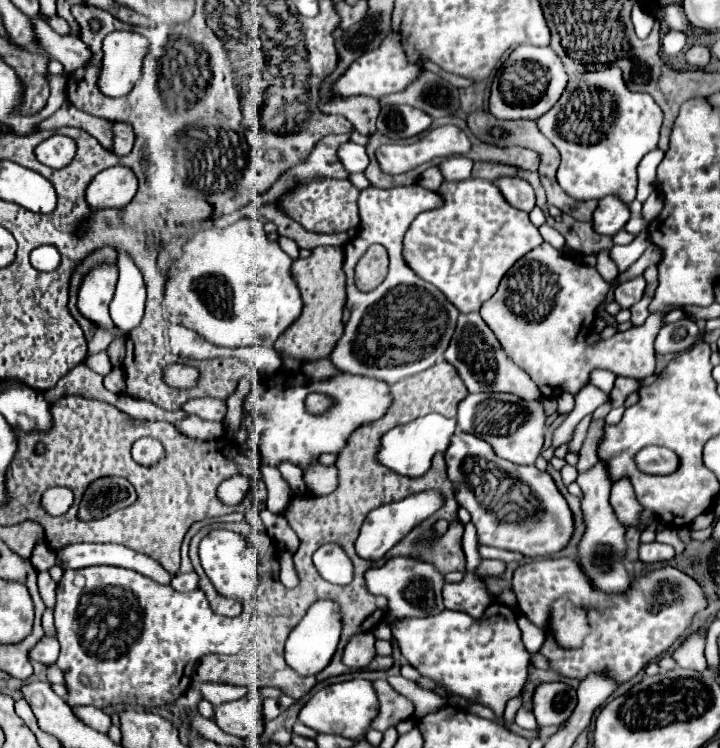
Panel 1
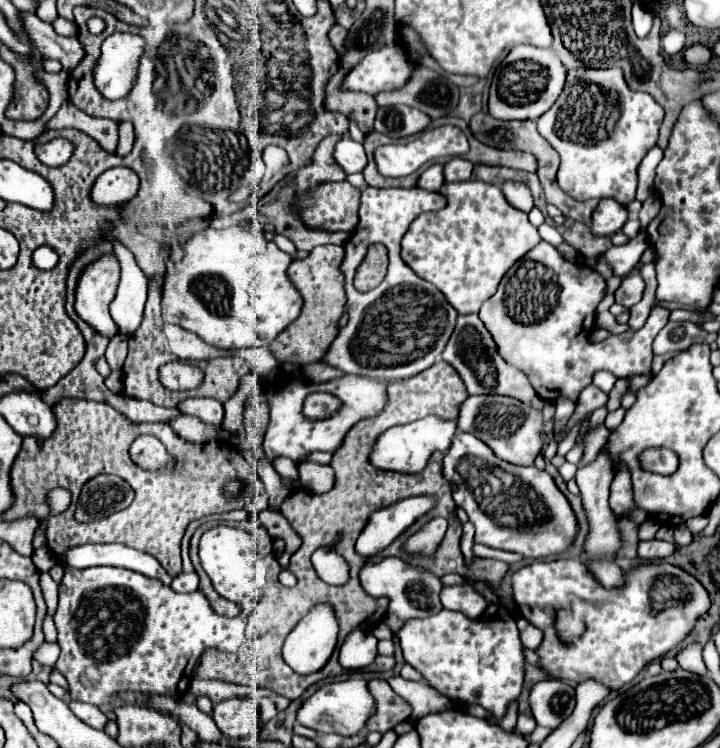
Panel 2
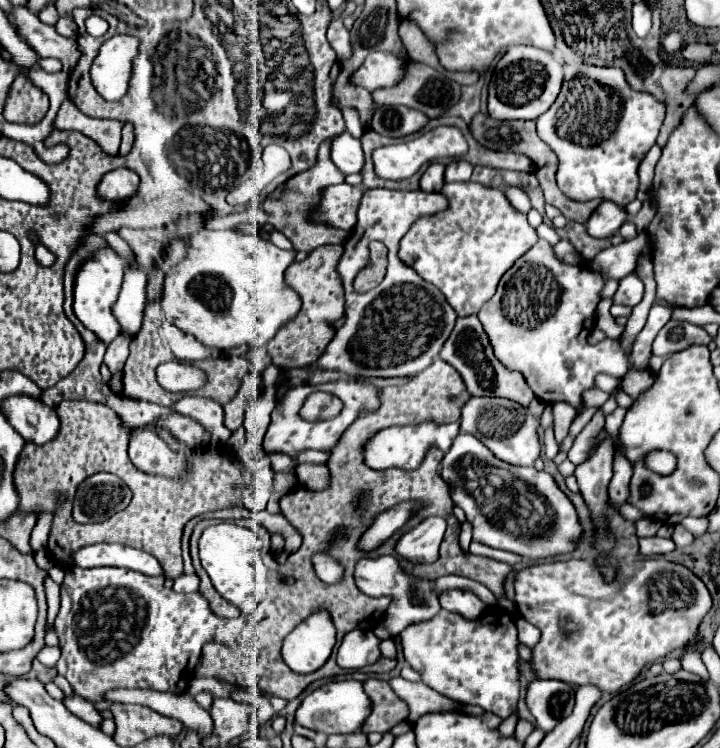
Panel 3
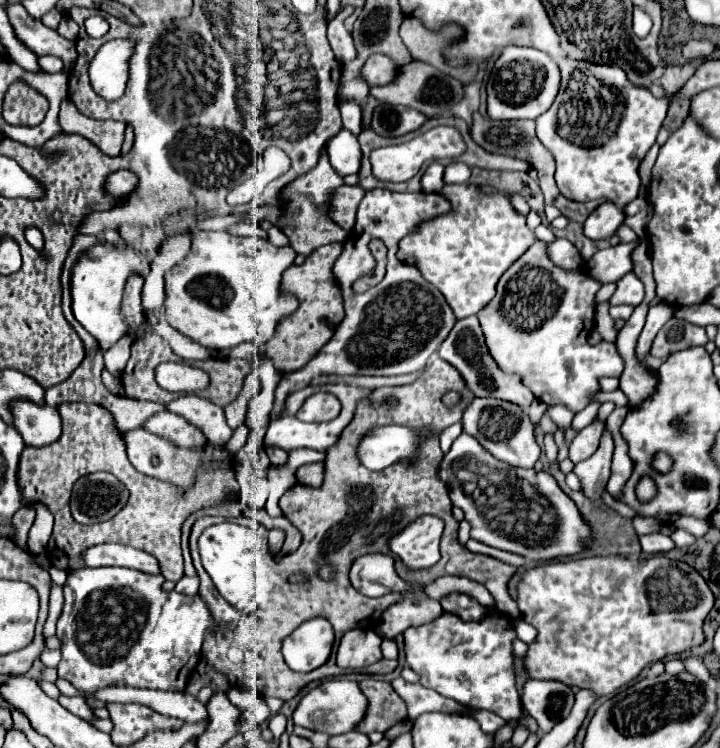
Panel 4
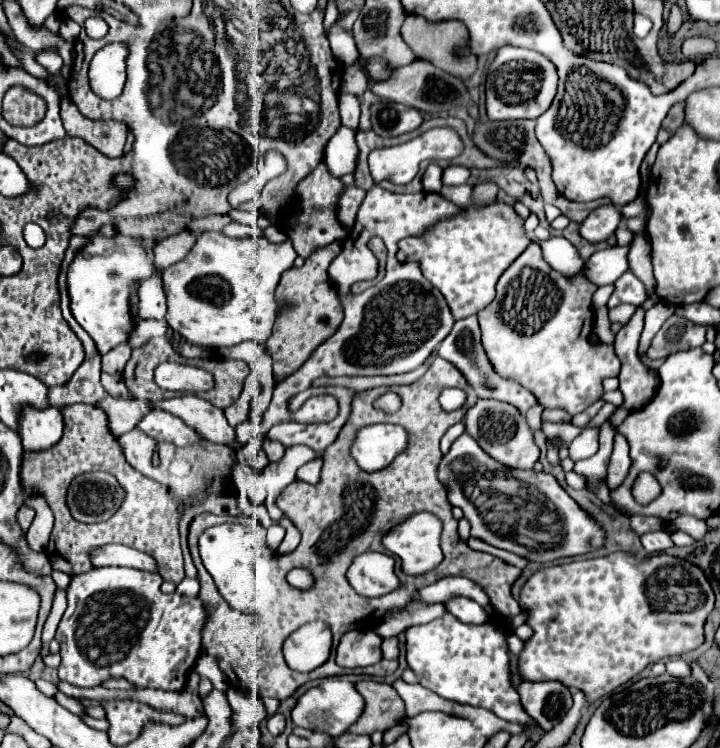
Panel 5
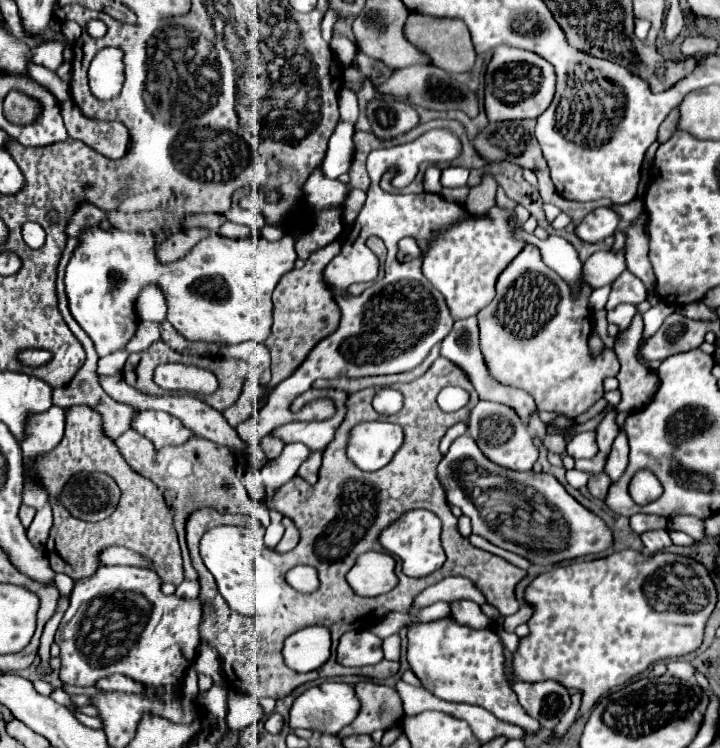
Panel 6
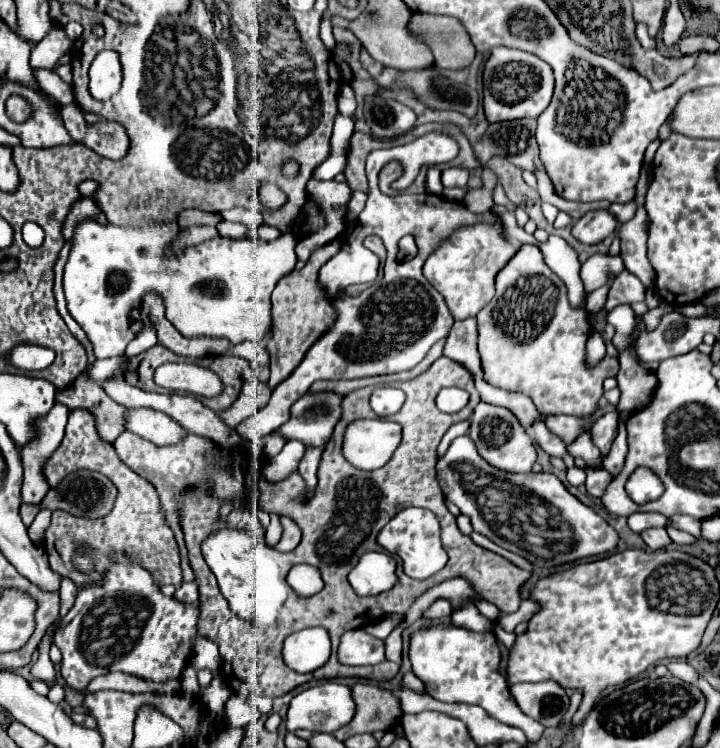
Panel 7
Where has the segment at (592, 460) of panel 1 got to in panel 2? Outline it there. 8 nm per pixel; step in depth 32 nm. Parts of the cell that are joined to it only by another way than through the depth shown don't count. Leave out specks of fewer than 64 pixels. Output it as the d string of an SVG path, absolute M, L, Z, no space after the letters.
M604 426L594 428L594 430L590 432L590 436L586 438L586 446L584 446L582 460L580 460L578 468L582 468L582 466L588 464L588 462L594 462L596 456L598 456L598 452L600 452L600 448L604 446L604 442L606 442L606 438L604 438Z

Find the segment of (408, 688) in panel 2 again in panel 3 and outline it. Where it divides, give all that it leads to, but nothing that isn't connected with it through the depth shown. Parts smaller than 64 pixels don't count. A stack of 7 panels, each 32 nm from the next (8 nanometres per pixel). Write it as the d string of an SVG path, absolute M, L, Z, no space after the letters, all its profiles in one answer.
M404 678L390 680L392 690L410 706L410 722L416 722L416 716L430 712L448 712L458 710L458 704L446 696L440 696L436 690L428 688L424 682L408 682Z

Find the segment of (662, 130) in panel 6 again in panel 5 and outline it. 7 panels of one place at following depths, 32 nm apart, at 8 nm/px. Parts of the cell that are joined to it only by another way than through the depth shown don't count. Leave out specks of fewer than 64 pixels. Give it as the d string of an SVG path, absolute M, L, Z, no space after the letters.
M684 102L676 104L664 119L664 124L661 125L658 132L658 144L664 144L684 122Z

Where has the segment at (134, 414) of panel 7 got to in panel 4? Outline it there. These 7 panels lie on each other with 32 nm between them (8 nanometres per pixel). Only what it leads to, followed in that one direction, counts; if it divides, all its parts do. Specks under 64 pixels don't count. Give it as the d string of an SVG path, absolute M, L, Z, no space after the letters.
M160 412L152 416L152 420L144 424L144 428L178 446L204 446L208 442L198 426L186 422L186 418L172 412Z

